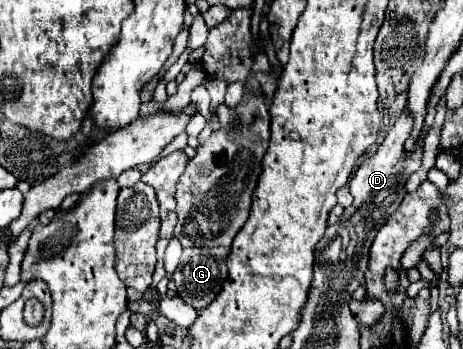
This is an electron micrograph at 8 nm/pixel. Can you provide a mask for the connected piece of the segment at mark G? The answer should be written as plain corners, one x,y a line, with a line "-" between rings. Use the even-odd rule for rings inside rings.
188,248
174,272
178,294
196,310
206,308
228,276
228,248

